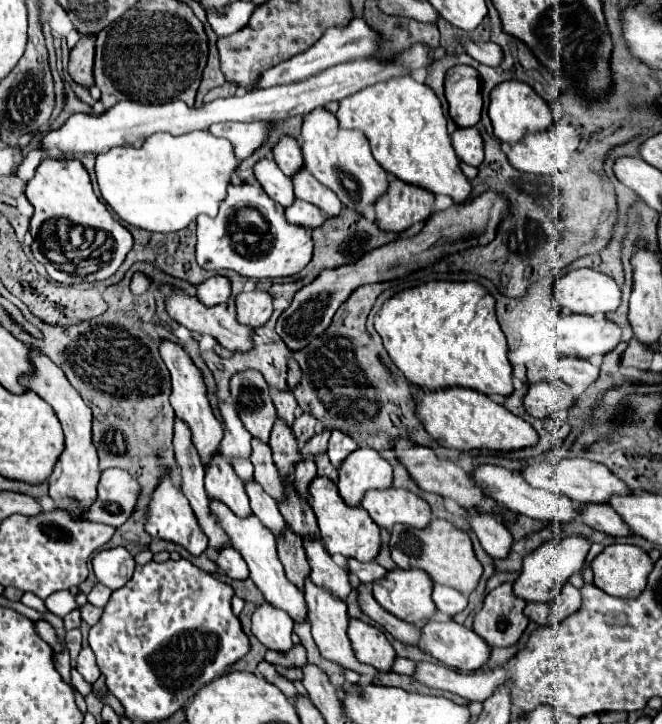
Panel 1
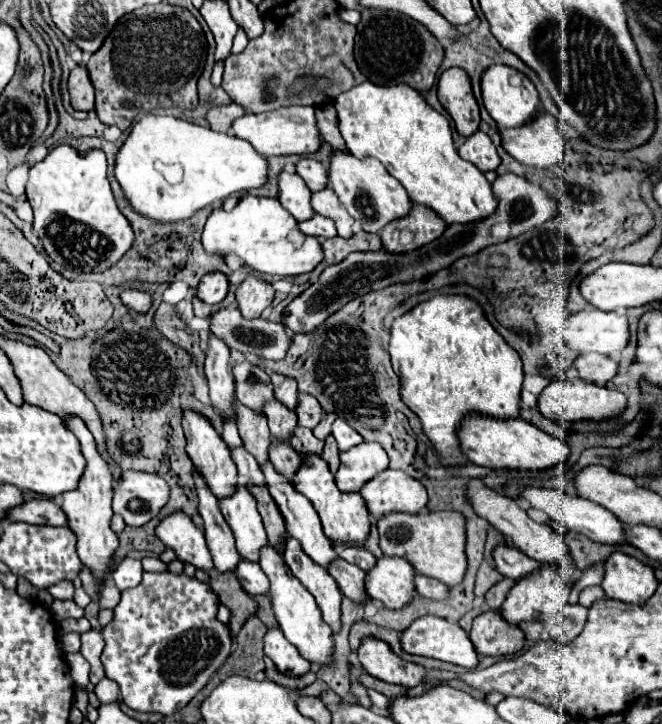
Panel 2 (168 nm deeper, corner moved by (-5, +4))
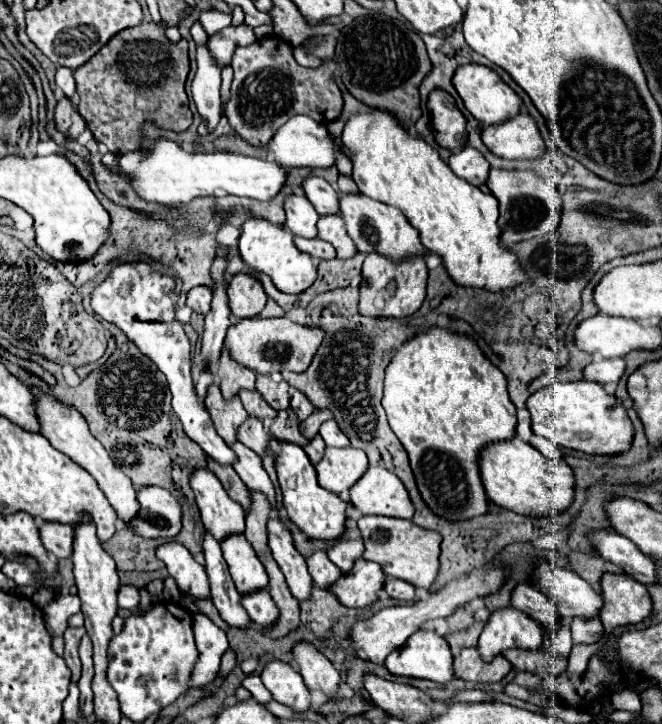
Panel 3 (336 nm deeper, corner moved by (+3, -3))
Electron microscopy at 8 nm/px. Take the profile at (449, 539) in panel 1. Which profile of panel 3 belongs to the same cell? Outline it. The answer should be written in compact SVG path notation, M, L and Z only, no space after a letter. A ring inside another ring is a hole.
M362 516L358 520L358 528L362 532L364 540L364 560L372 560L380 564L382 572L390 578L408 580L416 588L430 588L438 574L438 556L440 556L440 542L442 536L438 532L424 530L416 526L412 520L398 520L398 518L386 518L386 516Z

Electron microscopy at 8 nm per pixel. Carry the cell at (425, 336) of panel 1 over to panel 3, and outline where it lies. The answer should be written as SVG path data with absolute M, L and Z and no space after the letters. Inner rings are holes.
M432 328L400 346L386 368L382 406L392 432L410 458L424 504L448 522L464 522L488 512L478 460L482 448L512 440L516 406L508 398L504 374L490 364L472 338Z

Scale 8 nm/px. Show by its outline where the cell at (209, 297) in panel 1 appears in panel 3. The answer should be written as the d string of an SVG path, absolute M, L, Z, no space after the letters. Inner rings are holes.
M196 286L188 292L186 298L186 306L192 308L196 314L206 314L210 310L210 300L212 300L212 292L206 286Z

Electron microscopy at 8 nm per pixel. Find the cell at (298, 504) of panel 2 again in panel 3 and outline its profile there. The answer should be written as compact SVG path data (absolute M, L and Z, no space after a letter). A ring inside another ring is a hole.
M238 440L230 448L236 450L236 458L238 458L236 464L232 464L236 474L244 480L244 484L248 488L252 488L252 490L256 488L258 492L264 492L274 506L274 488L272 488L272 482L270 482L266 470L262 468L260 456L256 452L252 452L250 448L246 448L244 444L240 444Z

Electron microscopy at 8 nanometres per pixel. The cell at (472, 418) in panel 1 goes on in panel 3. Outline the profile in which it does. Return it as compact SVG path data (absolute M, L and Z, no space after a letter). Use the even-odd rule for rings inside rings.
M520 438L496 442L482 450L480 474L488 498L520 516L542 518L566 512L574 500L574 472L564 460L550 460Z

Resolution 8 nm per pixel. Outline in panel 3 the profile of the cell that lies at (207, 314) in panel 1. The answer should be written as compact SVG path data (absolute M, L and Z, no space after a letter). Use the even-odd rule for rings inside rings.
M248 318L228 328L224 344L230 348L232 358L236 362L244 364L246 368L258 374L272 374L272 372L282 372L282 370L304 372L308 364L312 362L312 358L316 356L322 344L322 338L324 338L322 328L302 326L288 318L272 318L272 320Z

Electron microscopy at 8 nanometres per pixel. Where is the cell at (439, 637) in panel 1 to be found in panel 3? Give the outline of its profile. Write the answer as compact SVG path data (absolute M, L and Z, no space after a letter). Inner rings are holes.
M432 630L412 634L402 648L392 652L384 666L394 676L422 678L432 682L450 682L454 678L452 652L448 642Z

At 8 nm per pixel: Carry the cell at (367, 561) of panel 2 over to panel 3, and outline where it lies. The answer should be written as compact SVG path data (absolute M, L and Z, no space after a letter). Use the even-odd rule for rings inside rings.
M340 538L340 540L336 540L334 546L328 548L328 558L346 574L346 572L350 572L354 560L362 556L362 552L364 552L362 540Z

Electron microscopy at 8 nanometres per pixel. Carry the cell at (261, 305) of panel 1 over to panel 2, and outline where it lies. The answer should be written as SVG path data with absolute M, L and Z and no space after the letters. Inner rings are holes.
M248 277L236 291L238 309L246 319L258 319L266 307L272 305L274 289L258 277Z

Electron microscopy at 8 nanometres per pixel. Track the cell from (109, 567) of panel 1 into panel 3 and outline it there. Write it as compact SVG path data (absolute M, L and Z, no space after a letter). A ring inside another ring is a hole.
M122 586L118 592L118 604L126 610L136 610L140 604L140 594L134 586Z

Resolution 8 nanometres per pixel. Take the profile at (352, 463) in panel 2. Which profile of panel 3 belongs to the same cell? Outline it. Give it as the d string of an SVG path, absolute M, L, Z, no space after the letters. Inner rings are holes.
M352 446L326 448L320 464L316 464L318 482L322 488L342 494L348 492L368 468L368 456Z

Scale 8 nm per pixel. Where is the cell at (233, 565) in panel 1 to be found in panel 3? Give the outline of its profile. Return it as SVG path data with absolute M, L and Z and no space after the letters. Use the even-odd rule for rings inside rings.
M258 590L242 596L242 606L246 608L250 620L260 628L272 628L274 620L278 620L280 616L280 610L276 608L276 604L272 602L266 590Z

